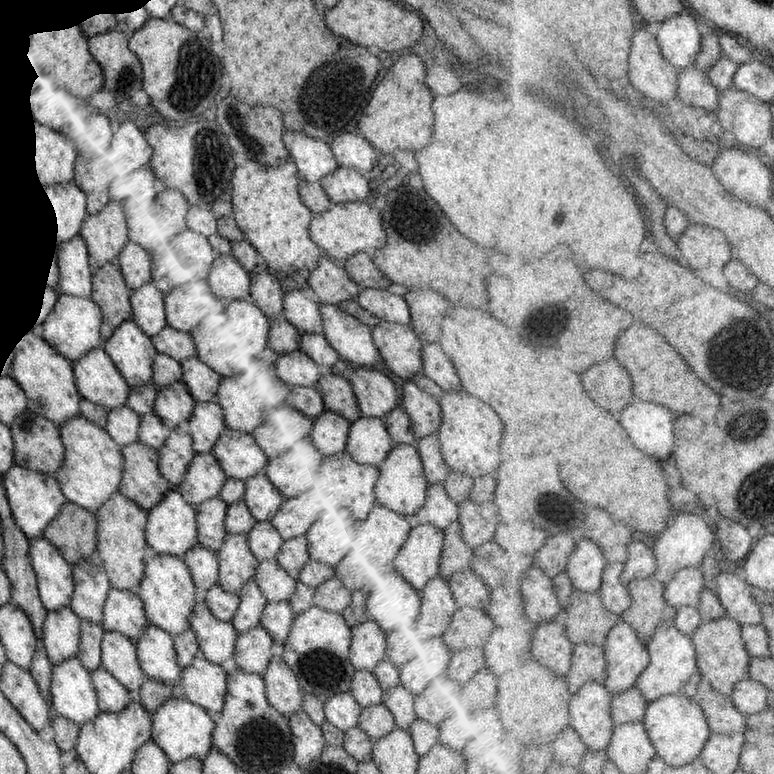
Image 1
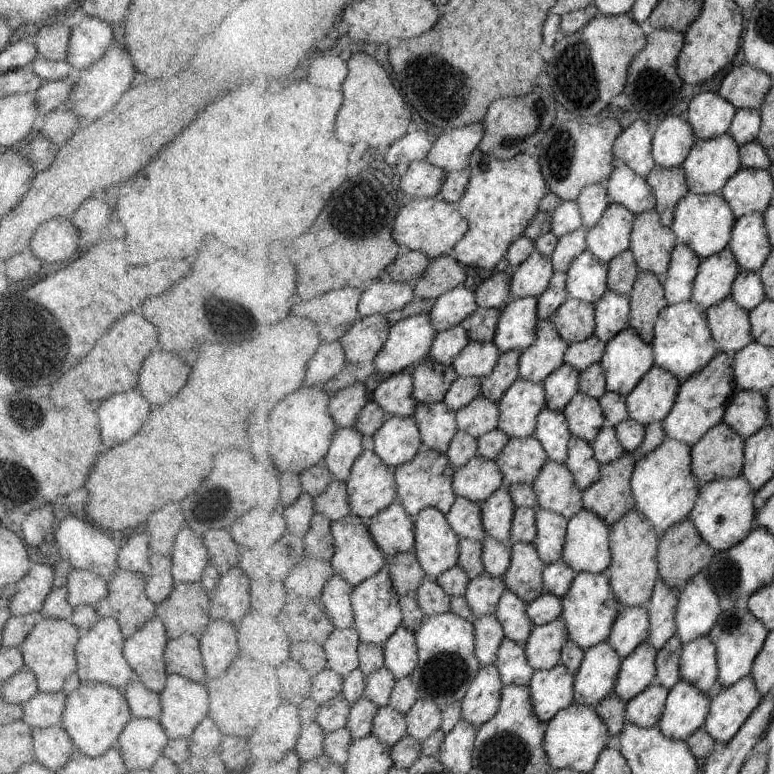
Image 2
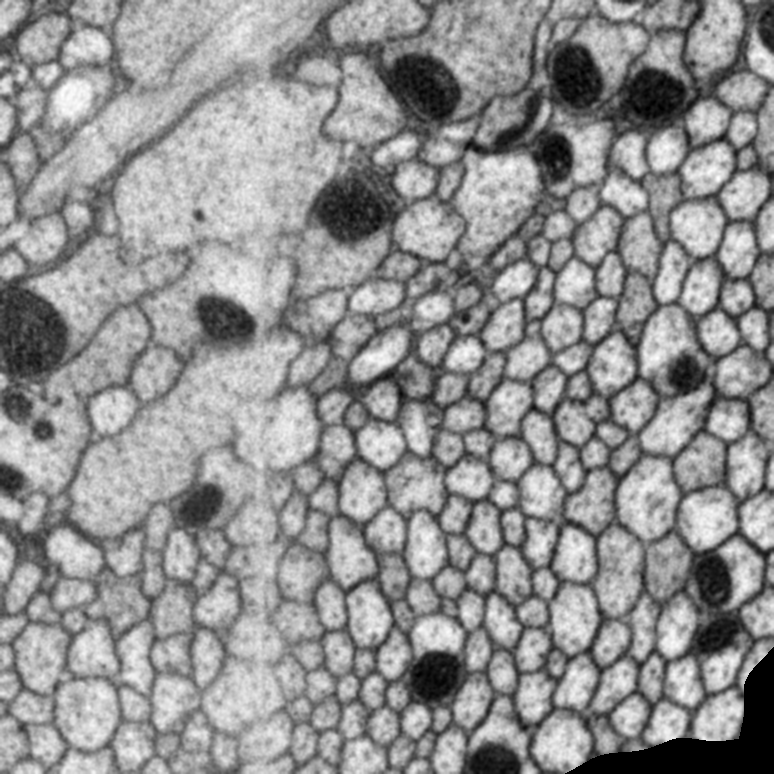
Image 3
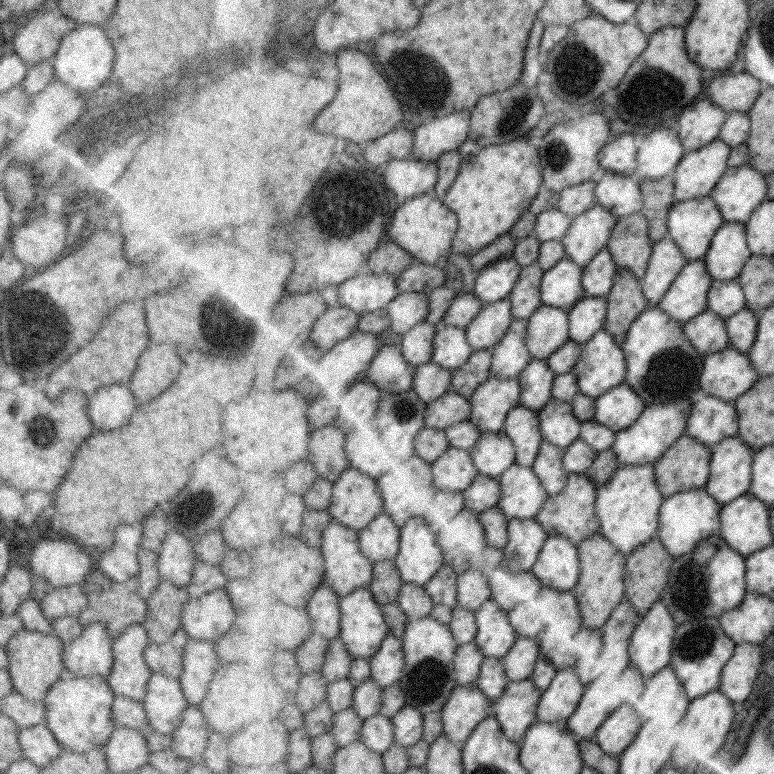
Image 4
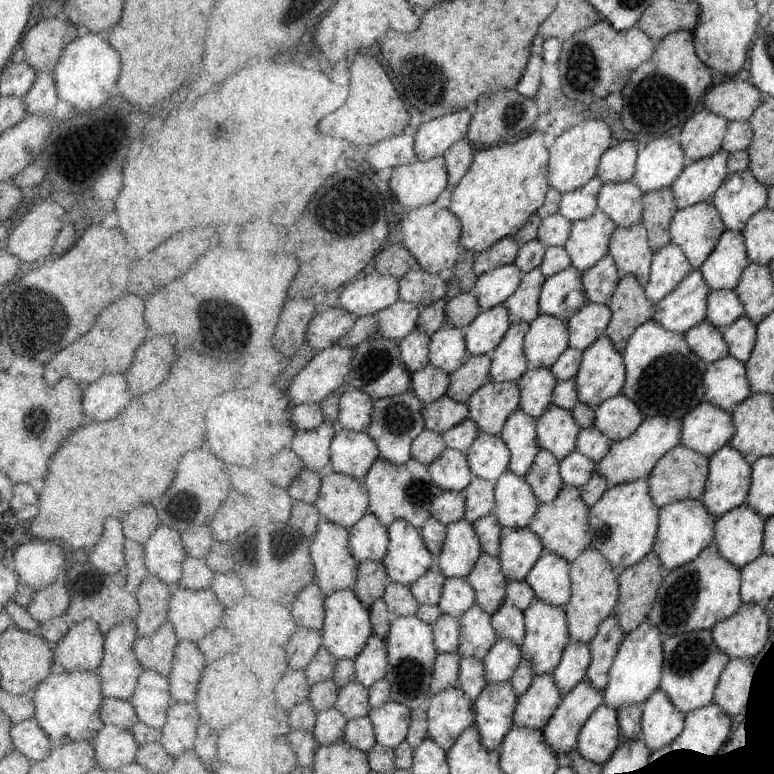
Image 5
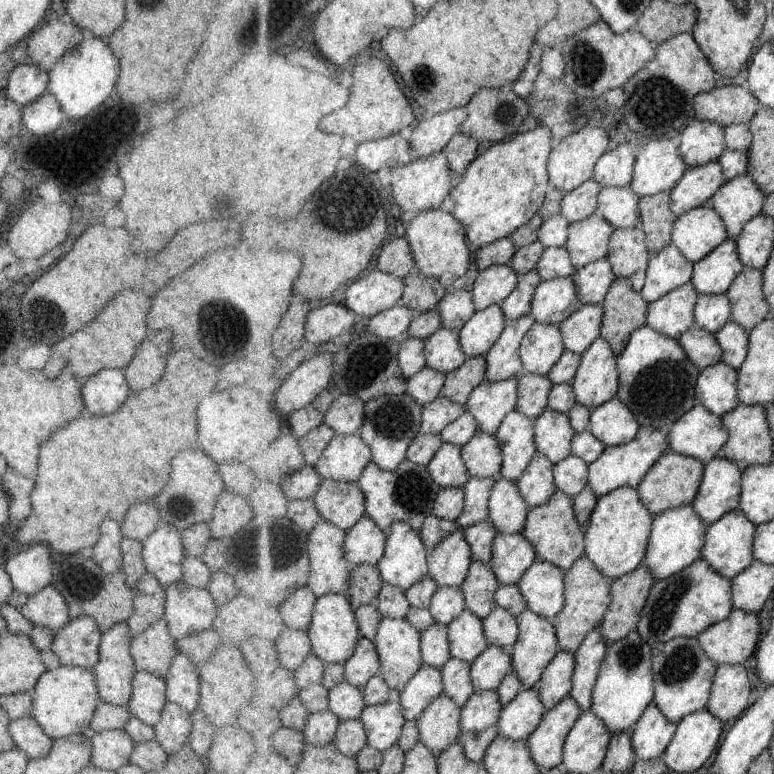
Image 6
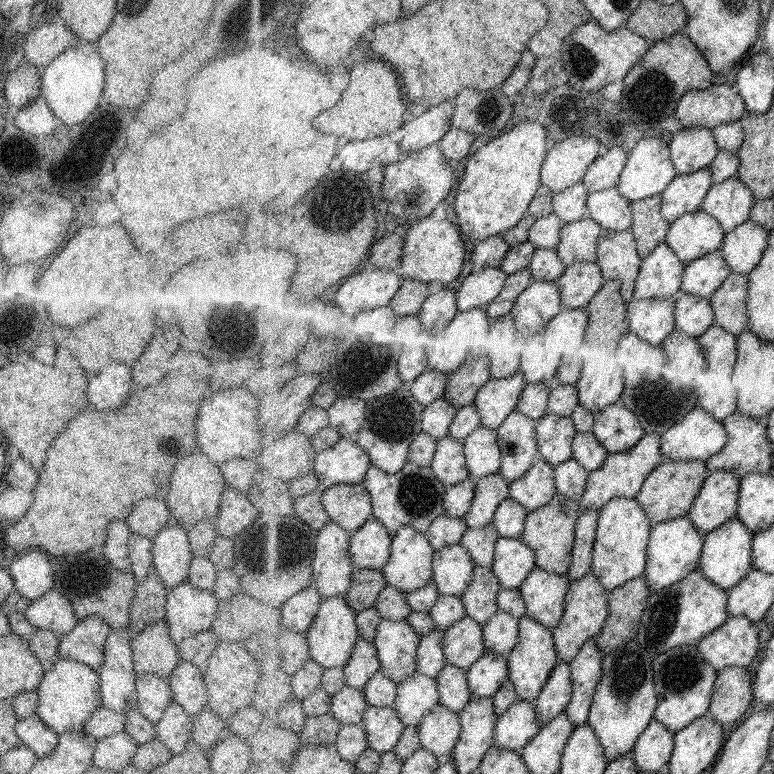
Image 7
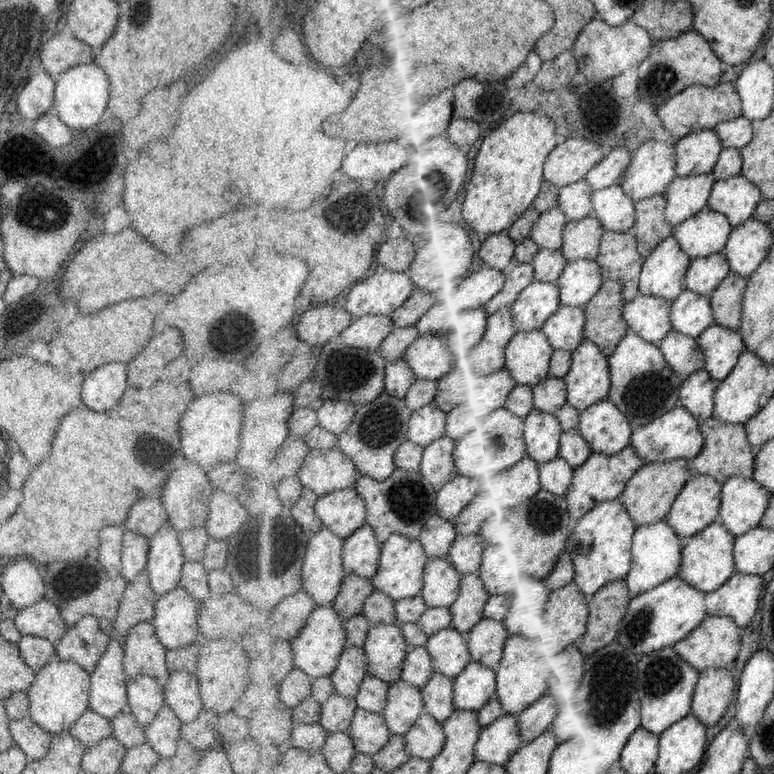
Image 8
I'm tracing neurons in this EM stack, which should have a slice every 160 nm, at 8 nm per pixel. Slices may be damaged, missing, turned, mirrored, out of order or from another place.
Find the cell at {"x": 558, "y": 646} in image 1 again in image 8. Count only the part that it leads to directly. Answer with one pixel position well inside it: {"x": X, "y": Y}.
{"x": 181, "y": 694}

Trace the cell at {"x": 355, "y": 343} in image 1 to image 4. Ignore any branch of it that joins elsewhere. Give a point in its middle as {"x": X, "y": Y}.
{"x": 345, "y": 363}

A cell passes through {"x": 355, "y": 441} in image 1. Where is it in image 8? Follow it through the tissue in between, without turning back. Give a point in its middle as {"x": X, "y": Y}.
{"x": 328, "y": 470}

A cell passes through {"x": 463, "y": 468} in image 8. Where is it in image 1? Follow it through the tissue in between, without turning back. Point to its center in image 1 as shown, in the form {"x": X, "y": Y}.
{"x": 238, "y": 458}

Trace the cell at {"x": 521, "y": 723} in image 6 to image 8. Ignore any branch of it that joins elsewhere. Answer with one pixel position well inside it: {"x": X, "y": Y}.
{"x": 501, "y": 742}

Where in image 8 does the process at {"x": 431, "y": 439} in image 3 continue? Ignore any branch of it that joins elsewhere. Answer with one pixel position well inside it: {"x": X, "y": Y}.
{"x": 381, "y": 427}

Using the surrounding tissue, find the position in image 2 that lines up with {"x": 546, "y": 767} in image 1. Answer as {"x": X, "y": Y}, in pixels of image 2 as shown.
{"x": 230, "y": 761}

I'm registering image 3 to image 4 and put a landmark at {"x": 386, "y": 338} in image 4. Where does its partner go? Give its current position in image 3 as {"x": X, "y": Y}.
{"x": 390, "y": 342}

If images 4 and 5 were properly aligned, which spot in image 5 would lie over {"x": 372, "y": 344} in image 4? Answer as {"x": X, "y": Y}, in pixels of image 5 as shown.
{"x": 376, "y": 348}

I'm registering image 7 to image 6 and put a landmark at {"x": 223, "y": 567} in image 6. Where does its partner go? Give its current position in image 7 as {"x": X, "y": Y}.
{"x": 231, "y": 568}

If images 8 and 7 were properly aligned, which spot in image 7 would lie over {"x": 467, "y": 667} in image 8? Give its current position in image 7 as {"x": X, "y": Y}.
{"x": 473, "y": 663}

